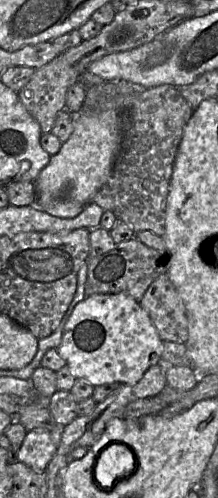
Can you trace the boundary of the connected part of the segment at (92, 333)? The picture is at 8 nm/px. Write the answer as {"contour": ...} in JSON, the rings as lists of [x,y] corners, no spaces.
{"contour":[[[114,293],[94,294],[80,301],[64,326],[61,343],[56,349],[75,379],[95,387],[135,384],[151,366],[160,363],[162,345],[155,326],[140,304],[125,293]]]}

